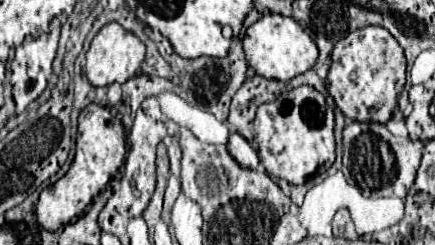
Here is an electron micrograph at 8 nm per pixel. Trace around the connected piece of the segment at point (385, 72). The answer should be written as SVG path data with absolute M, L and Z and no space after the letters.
M369 25L343 37L331 51L327 91L345 117L353 121L385 123L397 107L397 95L405 85L405 55L399 43L383 27Z

